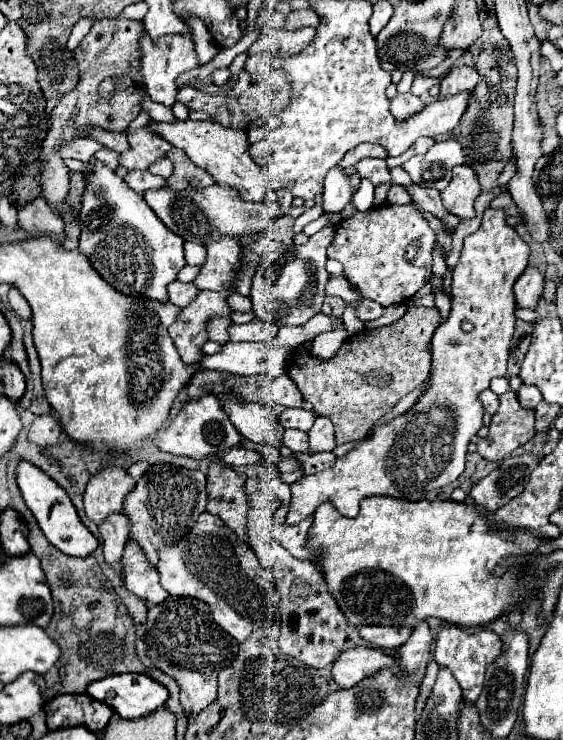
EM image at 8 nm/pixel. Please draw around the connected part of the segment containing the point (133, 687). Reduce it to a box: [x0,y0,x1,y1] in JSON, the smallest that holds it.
[88,673,168,719]

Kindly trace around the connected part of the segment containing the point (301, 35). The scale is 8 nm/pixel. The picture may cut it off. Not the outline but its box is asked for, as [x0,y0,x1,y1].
[246,27,316,55]

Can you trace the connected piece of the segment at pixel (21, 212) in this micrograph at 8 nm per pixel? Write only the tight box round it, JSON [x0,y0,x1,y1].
[18,197,64,235]

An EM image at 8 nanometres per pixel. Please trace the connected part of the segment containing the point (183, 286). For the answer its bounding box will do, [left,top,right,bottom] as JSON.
[168,279,198,309]

